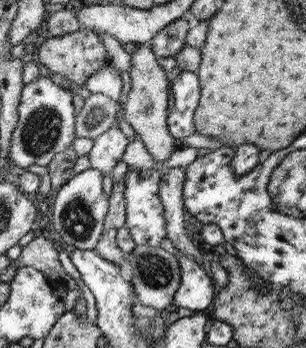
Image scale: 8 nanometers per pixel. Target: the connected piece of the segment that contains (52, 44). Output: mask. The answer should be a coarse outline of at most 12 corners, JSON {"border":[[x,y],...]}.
{"border":[[88,29],[44,38],[34,58],[68,82],[85,85],[109,64]]}

